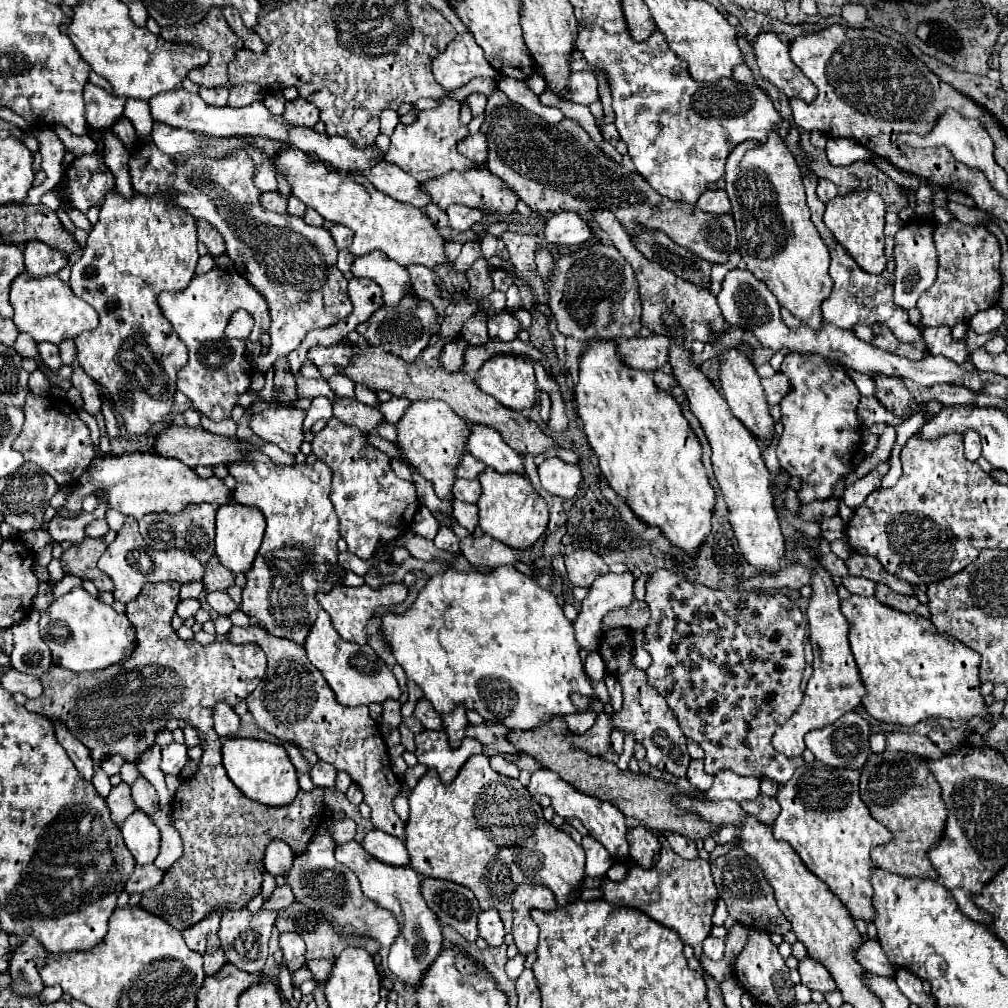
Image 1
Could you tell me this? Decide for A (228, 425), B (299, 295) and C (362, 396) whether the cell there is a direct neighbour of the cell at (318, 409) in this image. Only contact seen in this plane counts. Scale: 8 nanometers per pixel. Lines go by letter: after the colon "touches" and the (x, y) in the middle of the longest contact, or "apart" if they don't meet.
A: apart
B: apart
C: apart

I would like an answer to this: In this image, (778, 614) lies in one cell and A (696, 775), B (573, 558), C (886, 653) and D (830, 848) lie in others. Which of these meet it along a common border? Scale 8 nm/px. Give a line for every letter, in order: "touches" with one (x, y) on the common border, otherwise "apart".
A: touches (705, 770)
B: apart
C: apart
D: touches (792, 775)

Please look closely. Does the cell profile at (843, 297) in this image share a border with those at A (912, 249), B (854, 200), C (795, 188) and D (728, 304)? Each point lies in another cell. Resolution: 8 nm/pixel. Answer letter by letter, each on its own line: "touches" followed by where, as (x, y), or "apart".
A: touches (894, 299)
B: touches (855, 262)
C: touches (831, 288)
D: touches (837, 325)

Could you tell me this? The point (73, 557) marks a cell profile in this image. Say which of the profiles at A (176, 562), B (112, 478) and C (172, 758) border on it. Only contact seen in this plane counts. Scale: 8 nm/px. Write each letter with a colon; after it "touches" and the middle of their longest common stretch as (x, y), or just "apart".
A: touches (104, 571)
B: apart
C: apart

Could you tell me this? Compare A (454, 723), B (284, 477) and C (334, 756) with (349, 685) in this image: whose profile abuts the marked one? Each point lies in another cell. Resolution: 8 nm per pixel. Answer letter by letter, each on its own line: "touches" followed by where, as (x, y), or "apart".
A: apart
B: touches (312, 627)
C: touches (328, 683)

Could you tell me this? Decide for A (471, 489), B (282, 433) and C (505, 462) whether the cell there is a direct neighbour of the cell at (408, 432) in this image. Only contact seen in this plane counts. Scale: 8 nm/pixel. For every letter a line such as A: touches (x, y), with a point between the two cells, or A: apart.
A: touches (452, 490)
B: apart
C: touches (468, 437)

